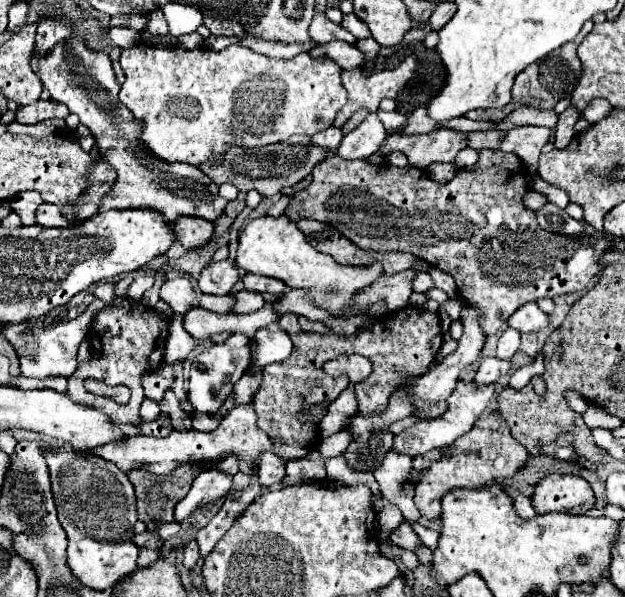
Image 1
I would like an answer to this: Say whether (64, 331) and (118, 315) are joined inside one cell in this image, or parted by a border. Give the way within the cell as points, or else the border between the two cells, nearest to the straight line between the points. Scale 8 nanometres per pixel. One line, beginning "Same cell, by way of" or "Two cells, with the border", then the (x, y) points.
Two cells, with the border (88, 337), (93, 327), (93, 320), (101, 312), (128, 300)

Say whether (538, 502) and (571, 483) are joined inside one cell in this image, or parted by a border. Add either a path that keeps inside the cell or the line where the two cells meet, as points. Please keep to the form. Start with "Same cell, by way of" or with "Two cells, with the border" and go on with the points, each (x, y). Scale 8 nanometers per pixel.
Same cell, by way of (547, 488)

